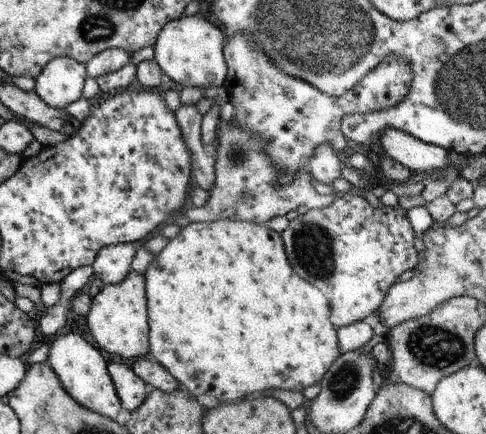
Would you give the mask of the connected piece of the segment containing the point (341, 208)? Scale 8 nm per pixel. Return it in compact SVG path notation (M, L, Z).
M353 190L339 194L326 208L309 209L305 214L298 215L281 232L281 237L294 272L329 296L332 310L330 322L336 329L358 321L370 321L382 306L386 292L406 270L417 266L421 256L421 252L414 247L415 232L406 210L399 204L374 208L361 192Z

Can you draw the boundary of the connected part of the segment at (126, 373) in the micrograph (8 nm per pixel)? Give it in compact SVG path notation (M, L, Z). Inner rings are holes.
M107 362L107 369L123 408L136 410L149 393L148 385L122 362Z

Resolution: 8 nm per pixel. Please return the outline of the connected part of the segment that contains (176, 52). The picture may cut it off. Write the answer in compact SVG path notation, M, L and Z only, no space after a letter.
M183 15L178 20L165 23L164 28L160 30L153 46L156 64L159 64L165 78L169 76L180 86L192 86L192 88L224 86L227 64L223 48L227 39L221 28L207 16Z

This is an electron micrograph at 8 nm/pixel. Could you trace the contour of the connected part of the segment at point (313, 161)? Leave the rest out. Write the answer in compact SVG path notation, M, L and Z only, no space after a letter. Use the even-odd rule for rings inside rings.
M320 144L314 150L314 156L307 162L308 170L314 180L332 185L337 178L342 177L342 166L330 144Z

